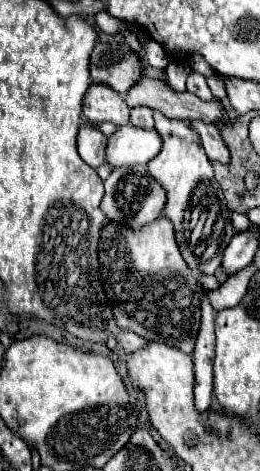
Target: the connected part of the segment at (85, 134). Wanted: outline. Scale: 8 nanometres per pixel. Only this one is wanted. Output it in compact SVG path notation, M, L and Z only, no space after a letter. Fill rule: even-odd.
M85 121L85 123L81 125L81 129L79 129L79 135L77 135L77 149L79 149L81 159L83 159L89 167L97 169L97 167L103 165L103 161L105 161L105 145L107 145L107 137L105 137L101 131L93 129L93 127Z

